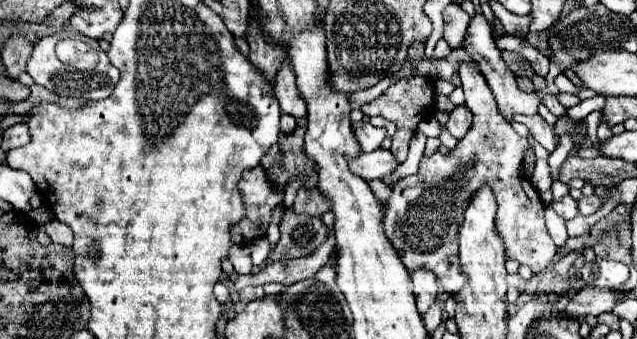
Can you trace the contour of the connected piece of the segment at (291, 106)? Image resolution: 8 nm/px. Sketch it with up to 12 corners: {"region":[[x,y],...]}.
{"region":[[289,60],[275,76],[273,90],[281,110],[307,116]]}

